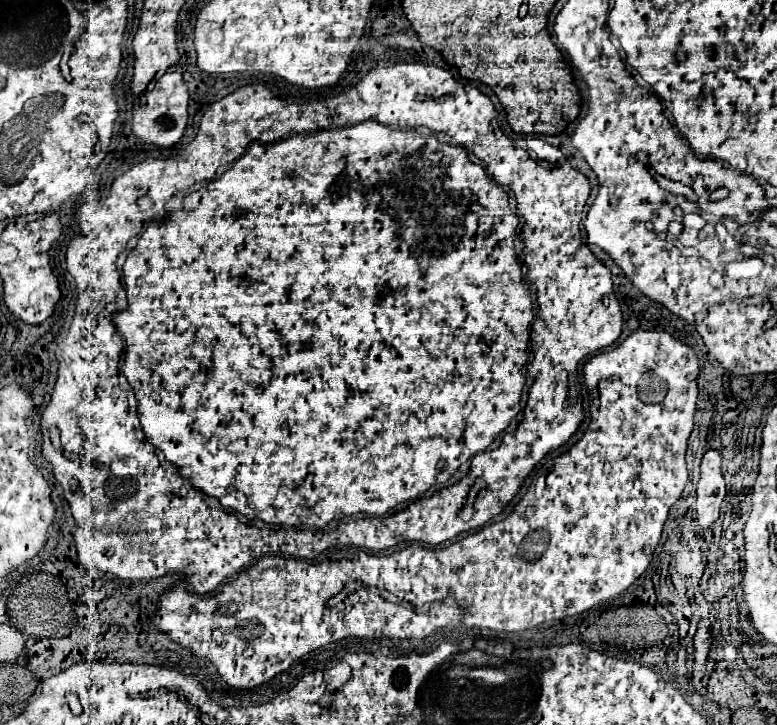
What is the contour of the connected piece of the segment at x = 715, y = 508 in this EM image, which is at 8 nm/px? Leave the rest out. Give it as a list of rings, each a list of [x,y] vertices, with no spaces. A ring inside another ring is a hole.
[[[716,449],[706,451],[702,457],[700,479],[696,487],[696,511],[698,511],[698,523],[702,527],[710,527],[718,519],[720,503],[724,501],[726,495],[720,461],[722,457]]]

